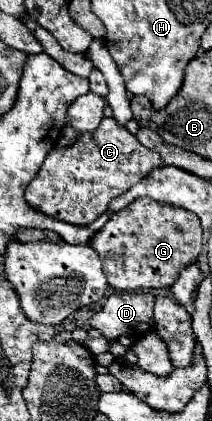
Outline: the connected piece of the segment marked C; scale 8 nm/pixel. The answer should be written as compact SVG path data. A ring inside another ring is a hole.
M102 118L96 132L82 134L76 138L74 144L70 144L66 148L54 146L48 152L40 172L34 176L34 180L26 188L26 202L34 210L38 210L46 216L60 218L62 222L76 224L76 226L88 226L100 214L104 214L108 210L110 200L122 196L126 190L130 190L134 184L138 184L146 174L150 174L158 166L164 166L164 162L154 150L148 150L146 146L142 146L134 134L130 134L122 126L116 126L116 122L112 118Z

